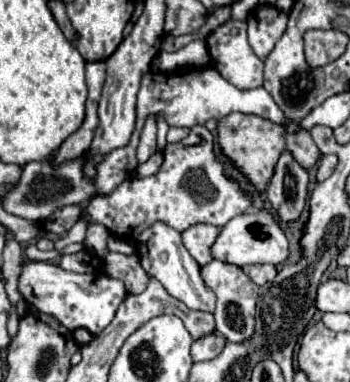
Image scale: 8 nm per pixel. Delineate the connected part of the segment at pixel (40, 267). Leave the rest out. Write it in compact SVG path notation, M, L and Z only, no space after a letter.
M27 261L19 277L19 291L29 305L37 311L55 317L63 327L75 331L79 327L89 329L93 335L99 335L115 317L117 307L129 295L121 279L107 277L105 273L71 273L51 263Z

